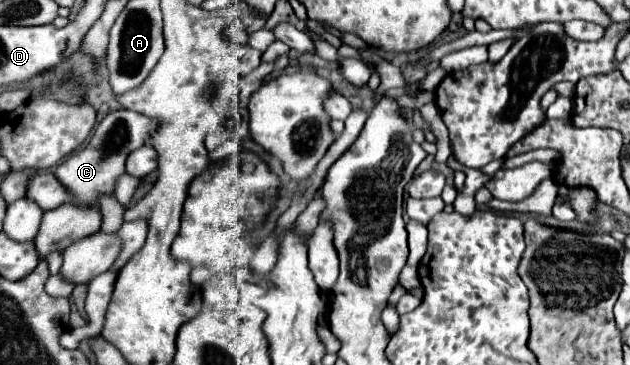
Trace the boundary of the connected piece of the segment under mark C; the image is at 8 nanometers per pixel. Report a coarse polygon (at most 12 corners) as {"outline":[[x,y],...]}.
{"outline":[[137,111],[105,115],[55,177],[93,205],[113,193],[131,151],[157,123]]}

